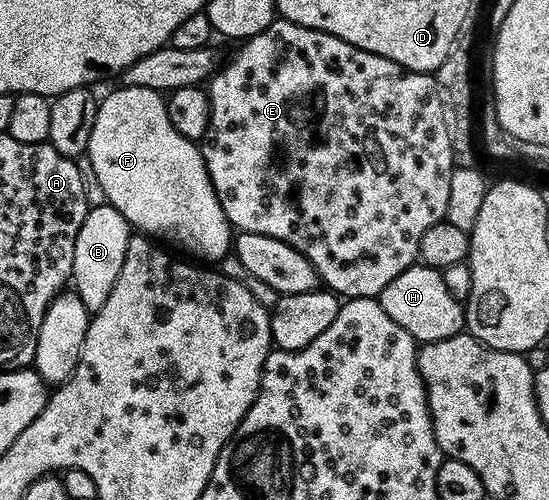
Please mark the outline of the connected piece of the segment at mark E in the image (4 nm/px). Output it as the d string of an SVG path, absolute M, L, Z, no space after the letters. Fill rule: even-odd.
M281 17L275 18L268 29L256 33L239 47L242 48L226 64L223 62L208 80L210 123L200 143L210 180L216 189L216 197L231 228L239 232L264 233L264 237L276 237L292 245L304 253L304 257L308 257L319 280L339 297L373 299L381 295L388 281L396 281L404 269L415 266L420 237L424 237L432 225L446 219L452 173L456 164L452 141L448 141L448 128L444 125L444 109L437 78L430 73L407 71L399 63L340 41L340 37L289 23Z

